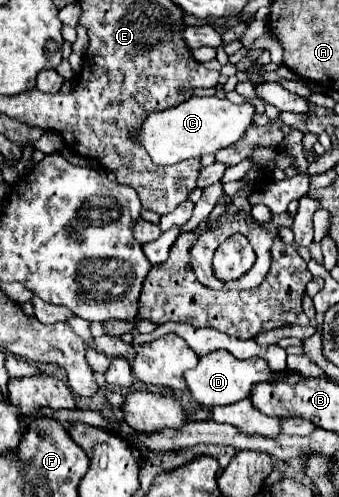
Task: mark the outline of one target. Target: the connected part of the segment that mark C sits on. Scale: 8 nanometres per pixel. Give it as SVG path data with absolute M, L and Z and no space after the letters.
M192 97L176 107L170 107L168 111L148 115L138 133L138 139L156 165L174 165L184 159L202 157L206 153L214 155L218 149L236 143L252 125L252 115L252 103L234 105L228 99L218 97Z

